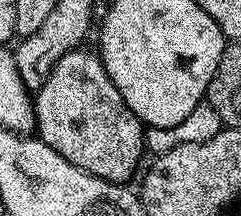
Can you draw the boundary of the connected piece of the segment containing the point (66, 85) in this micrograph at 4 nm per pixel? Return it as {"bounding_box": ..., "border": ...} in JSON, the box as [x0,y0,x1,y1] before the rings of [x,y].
{"bounding_box":[36,49,144,184],"border":[[[86,49],[70,50],[60,56],[48,80],[36,91],[36,134],[52,152],[60,152],[68,164],[76,164],[76,168],[97,178],[126,184],[134,173],[139,173],[138,161],[144,155],[144,123],[124,104],[124,96],[112,84],[101,57]]]}

